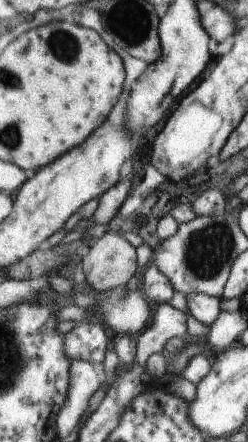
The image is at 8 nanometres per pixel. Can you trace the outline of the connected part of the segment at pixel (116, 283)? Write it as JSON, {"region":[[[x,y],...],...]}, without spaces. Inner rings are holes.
{"region":[[[108,232],[82,254],[83,280],[97,291],[105,292],[130,284],[137,272],[137,247],[127,242],[119,232]]]}

